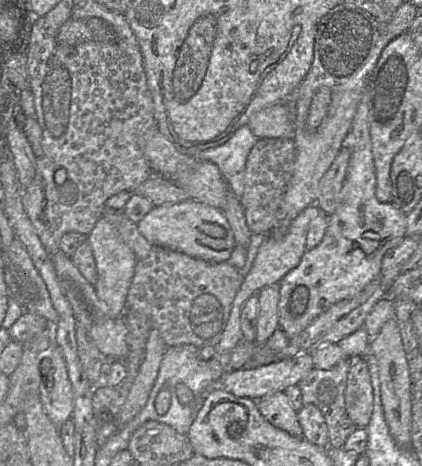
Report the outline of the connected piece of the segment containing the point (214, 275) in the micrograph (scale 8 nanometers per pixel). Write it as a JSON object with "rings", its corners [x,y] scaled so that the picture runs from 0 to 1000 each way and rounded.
{"rings":[[[246,446],[242,464],[277,491],[287,513],[320,547],[320,582],[299,642],[299,663],[348,676],[374,708],[393,745],[457,740],[512,742],[545,678],[552,644],[576,590],[540,567],[462,556],[353,521],[291,453]]]}

